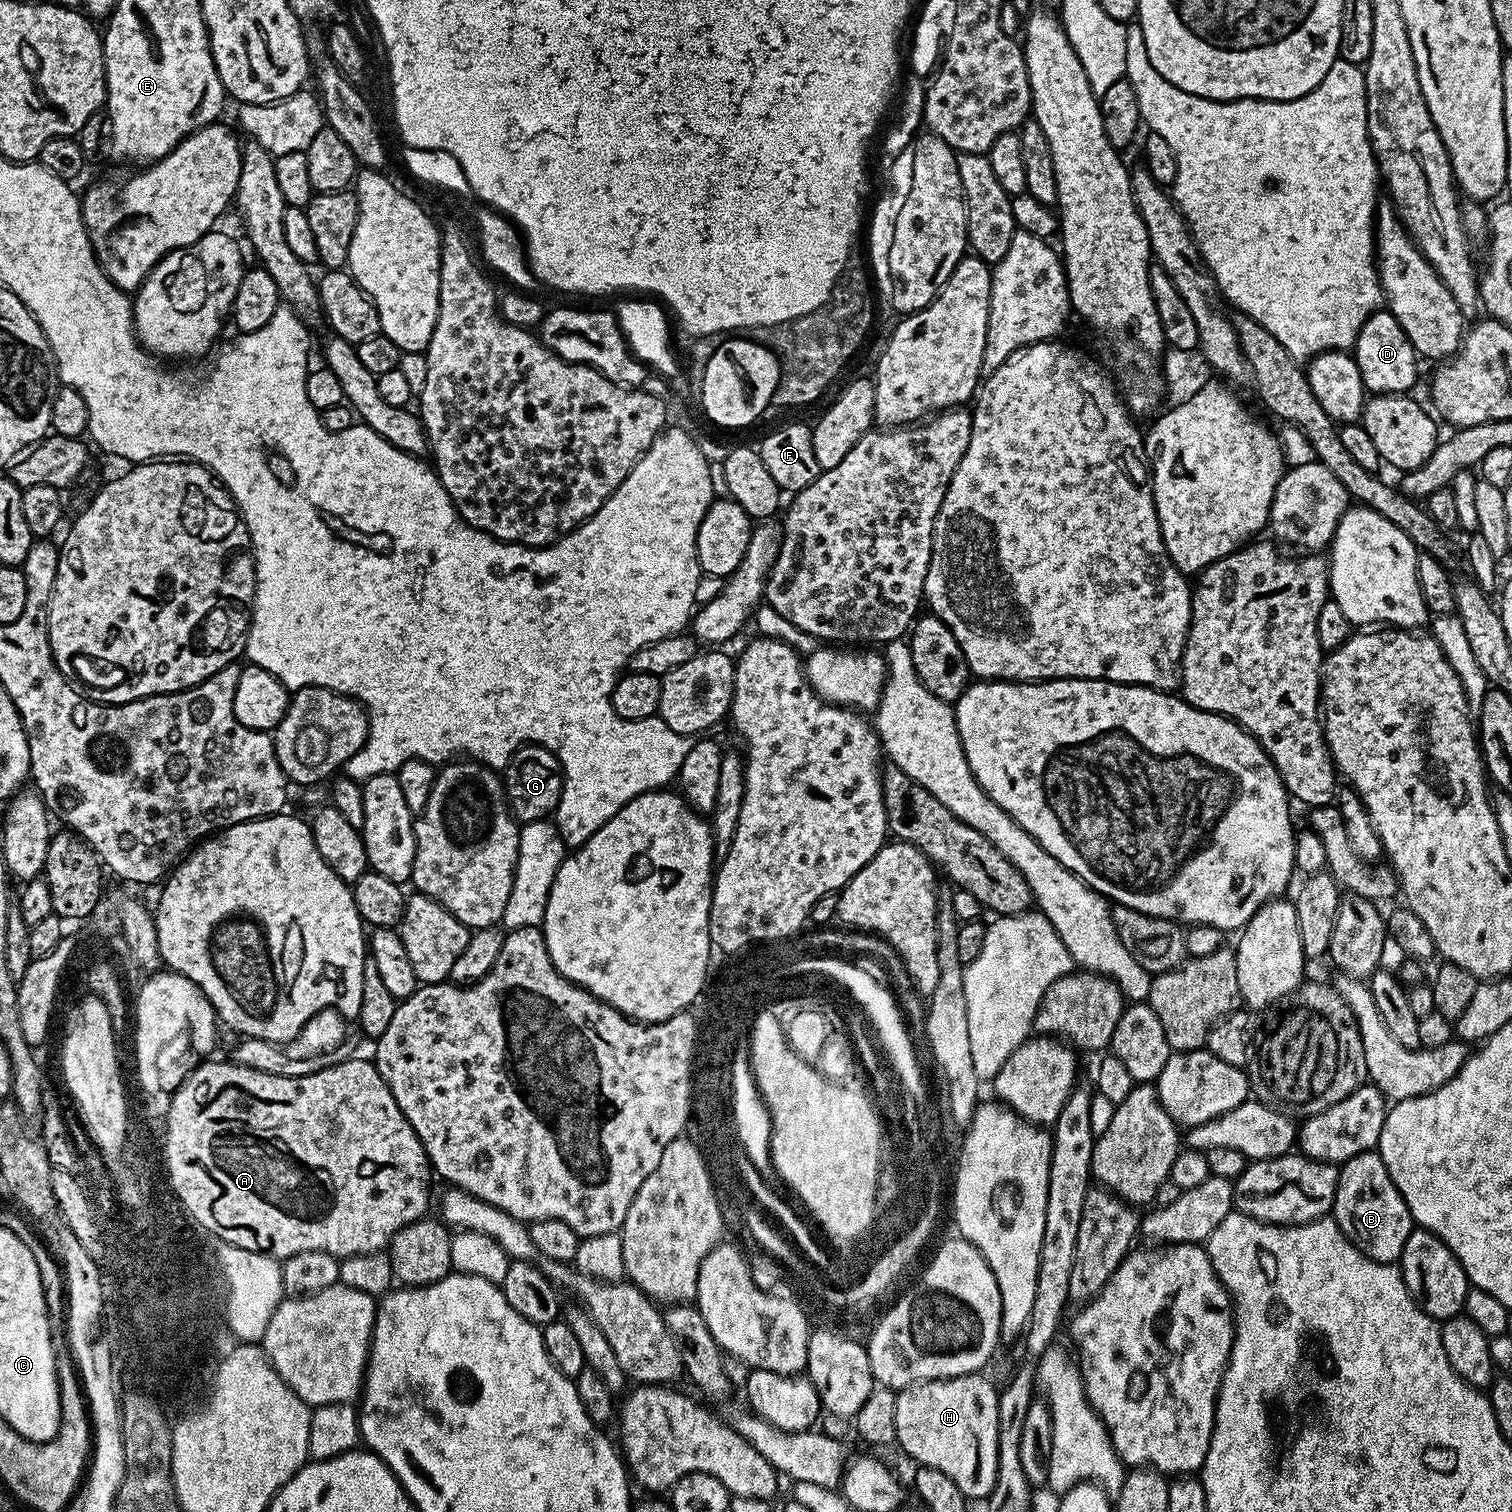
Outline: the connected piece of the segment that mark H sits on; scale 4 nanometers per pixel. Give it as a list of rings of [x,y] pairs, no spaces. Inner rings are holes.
[[[973,1374],[971,1376],[951,1376],[948,1380],[929,1380],[919,1384],[911,1384],[908,1388],[901,1388],[896,1392],[896,1444],[904,1447],[904,1452],[912,1460],[917,1460],[917,1465],[925,1468],[937,1468],[946,1474],[946,1478],[954,1481],[954,1486],[962,1490],[962,1494],[968,1497],[969,1501],[983,1501],[991,1496],[994,1490],[994,1478],[998,1474],[998,1388],[992,1385],[984,1377],[984,1374]]]

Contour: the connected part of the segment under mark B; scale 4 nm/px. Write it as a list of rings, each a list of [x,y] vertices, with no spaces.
[[[1379,1151],[1354,1154],[1345,1164],[1339,1165],[1338,1194],[1334,1198],[1331,1215],[1342,1230],[1342,1234],[1366,1258],[1379,1264],[1396,1264],[1406,1246],[1406,1238],[1414,1230],[1414,1221],[1398,1186],[1394,1186],[1394,1178],[1390,1178],[1390,1170],[1386,1170],[1386,1162],[1382,1162]]]

